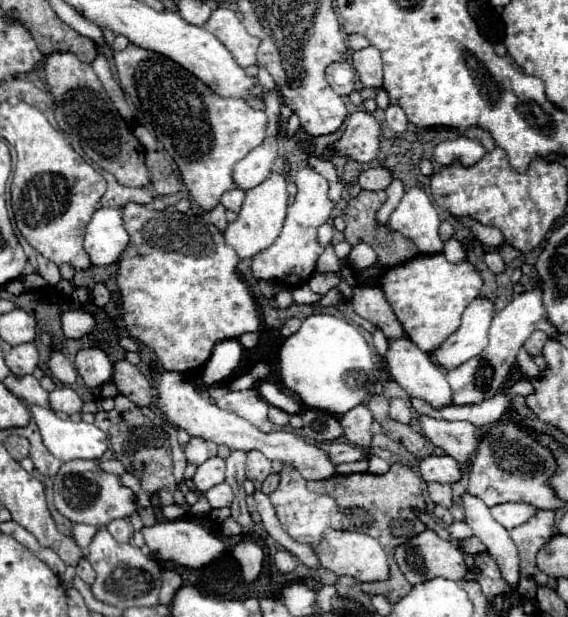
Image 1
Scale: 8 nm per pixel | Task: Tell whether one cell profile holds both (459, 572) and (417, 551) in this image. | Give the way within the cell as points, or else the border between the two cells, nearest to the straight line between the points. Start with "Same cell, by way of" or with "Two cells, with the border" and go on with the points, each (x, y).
Same cell, by way of (419, 551)

